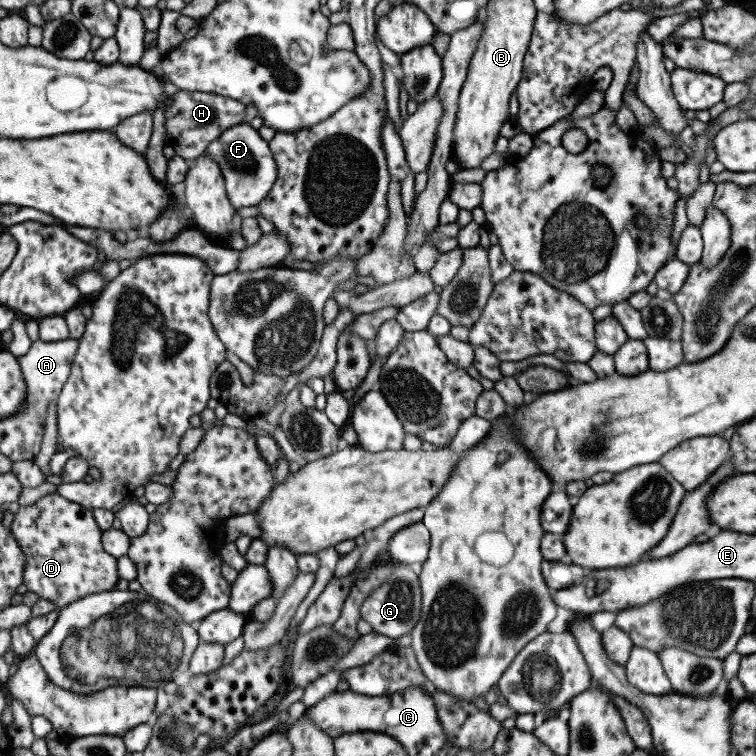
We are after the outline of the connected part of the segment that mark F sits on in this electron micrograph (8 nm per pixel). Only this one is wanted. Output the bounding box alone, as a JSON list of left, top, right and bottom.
[204,123,277,209]

